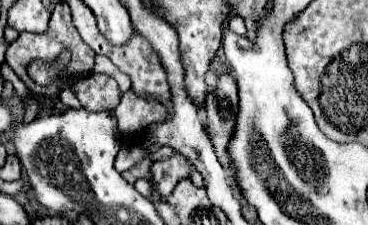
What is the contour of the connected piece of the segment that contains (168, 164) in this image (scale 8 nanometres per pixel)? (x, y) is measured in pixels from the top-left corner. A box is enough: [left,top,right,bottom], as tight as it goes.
[151,151,193,197]

